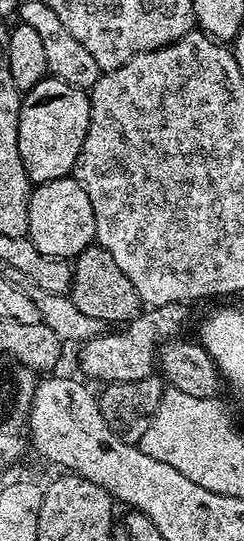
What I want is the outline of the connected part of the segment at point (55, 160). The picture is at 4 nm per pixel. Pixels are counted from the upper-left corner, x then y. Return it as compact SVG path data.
M47 76L30 90L25 91L20 108L20 124L18 125L18 143L20 144L20 160L24 164L24 172L28 172L31 183L47 182L71 177L74 165L80 156L80 148L84 148L84 136L90 123L90 96L87 91L72 88L72 84L64 84L64 80Z

